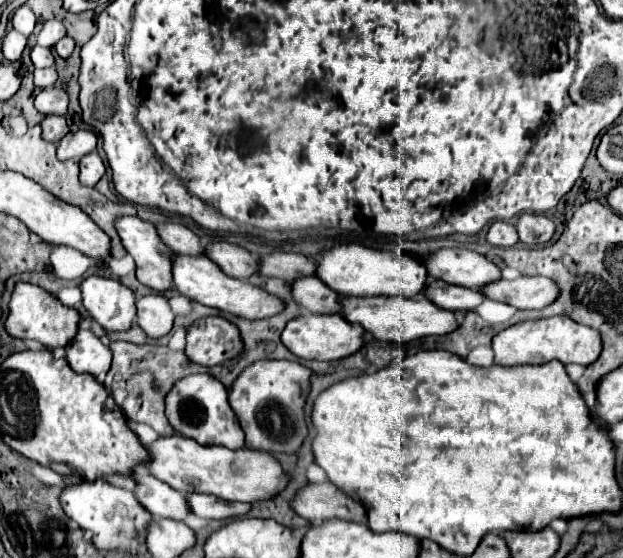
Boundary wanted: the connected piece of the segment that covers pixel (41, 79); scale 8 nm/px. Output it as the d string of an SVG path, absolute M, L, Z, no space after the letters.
M42 68L42 70L34 70L34 84L38 88L48 88L48 86L54 86L58 74L56 74L56 68Z

